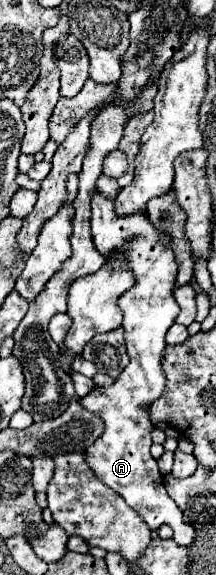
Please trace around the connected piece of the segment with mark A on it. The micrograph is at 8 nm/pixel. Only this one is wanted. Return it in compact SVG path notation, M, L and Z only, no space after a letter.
M103 194L93 196L91 200L93 216L93 242L95 248L109 256L113 248L127 248L127 258L135 272L137 284L119 298L119 308L123 310L123 330L125 344L131 364L121 372L121 376L105 388L93 388L87 396L79 400L83 408L95 412L103 420L103 434L85 450L85 460L91 466L93 474L111 490L121 494L125 502L139 512L149 530L157 530L167 524L175 532L177 544L191 544L193 526L183 522L183 512L169 498L157 462L149 454L151 430L155 428L147 416L145 406L155 402L165 390L165 372L163 372L163 352L165 352L165 334L179 314L179 306L173 300L173 284L177 276L177 262L173 250L169 248L169 238L161 232L155 232L147 216L115 216L113 200Z

